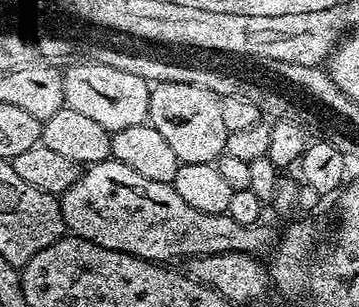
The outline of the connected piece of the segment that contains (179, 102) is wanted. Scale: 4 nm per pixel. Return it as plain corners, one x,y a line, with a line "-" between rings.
158,83
150,90
149,93
149,118
148,122
155,128
159,129
159,134
167,140
167,145
171,145
172,151
175,153
175,157
181,160
182,163
216,163
222,155
225,154
225,142
229,136
229,130
227,125
223,125
221,116
221,110
219,105
221,104
221,96
211,93
211,89
199,89
199,85
179,85
178,83

